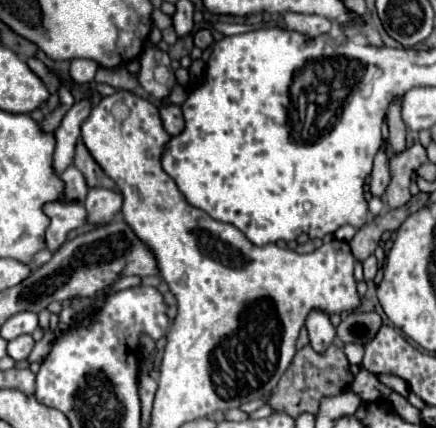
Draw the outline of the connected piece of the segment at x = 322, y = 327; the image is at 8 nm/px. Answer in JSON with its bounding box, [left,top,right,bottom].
[305,312,335,354]

